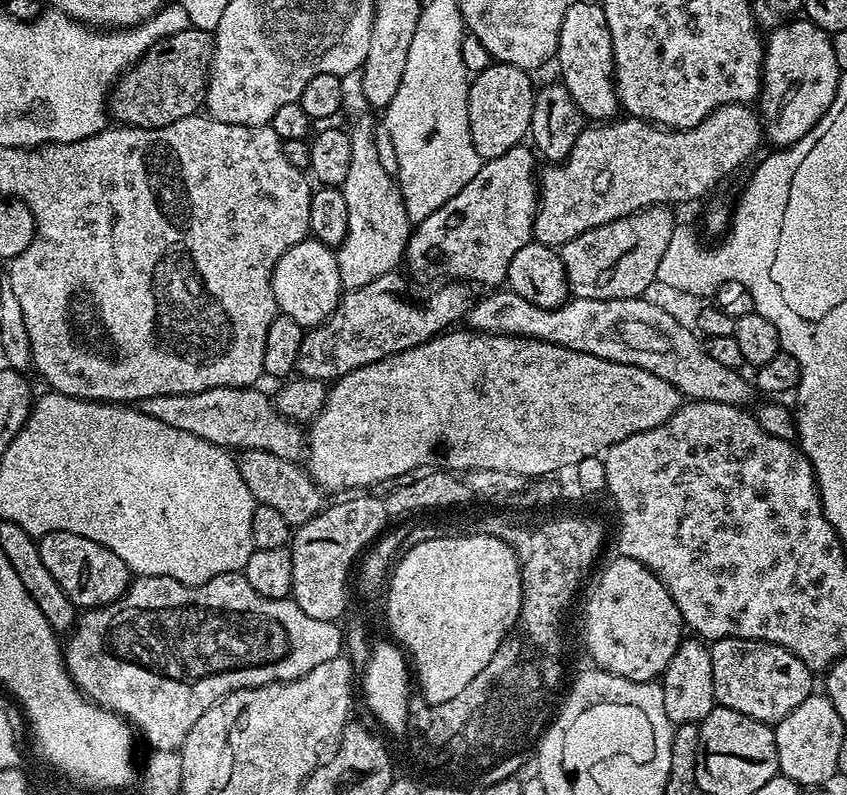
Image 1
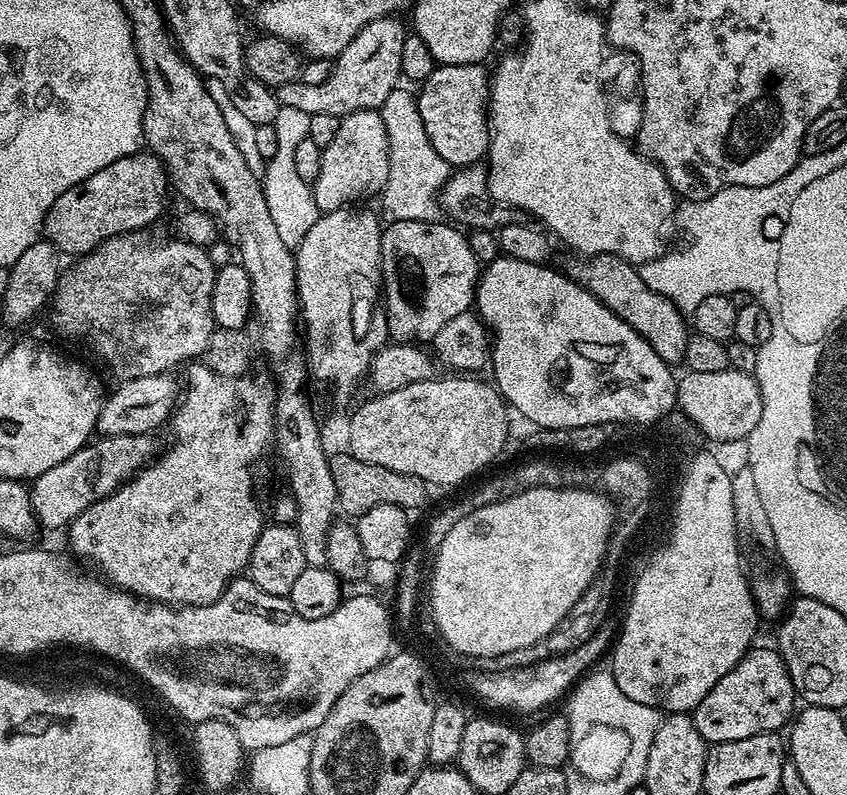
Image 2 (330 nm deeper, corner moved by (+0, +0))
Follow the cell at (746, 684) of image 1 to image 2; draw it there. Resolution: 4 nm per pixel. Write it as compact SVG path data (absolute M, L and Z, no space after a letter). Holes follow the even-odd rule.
M749 647L738 666L714 682L710 694L706 694L691 713L698 734L702 734L709 745L738 742L738 738L750 738L763 732L779 733L780 727L784 723L785 727L793 715L792 703L797 703L798 697L792 689L784 659L775 647L756 647Z

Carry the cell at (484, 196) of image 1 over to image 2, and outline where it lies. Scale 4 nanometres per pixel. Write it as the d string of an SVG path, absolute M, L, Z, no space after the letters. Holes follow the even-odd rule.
M394 221L382 231L382 296L385 301L388 299L388 332L397 344L432 342L450 318L473 307L482 265L474 258L474 250L470 250L468 236L459 227L442 223Z

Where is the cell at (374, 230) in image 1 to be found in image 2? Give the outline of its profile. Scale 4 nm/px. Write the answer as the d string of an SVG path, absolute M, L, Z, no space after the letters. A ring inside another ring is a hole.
M280 108L276 120L276 133L278 134L278 154L270 158L264 165L262 183L264 185L264 197L266 198L266 210L270 210L270 218L277 227L278 238L288 248L295 249L301 244L319 211L314 202L312 185L302 181L298 170L295 169L295 149L299 143L308 139L310 130L310 116L302 110L293 108Z

